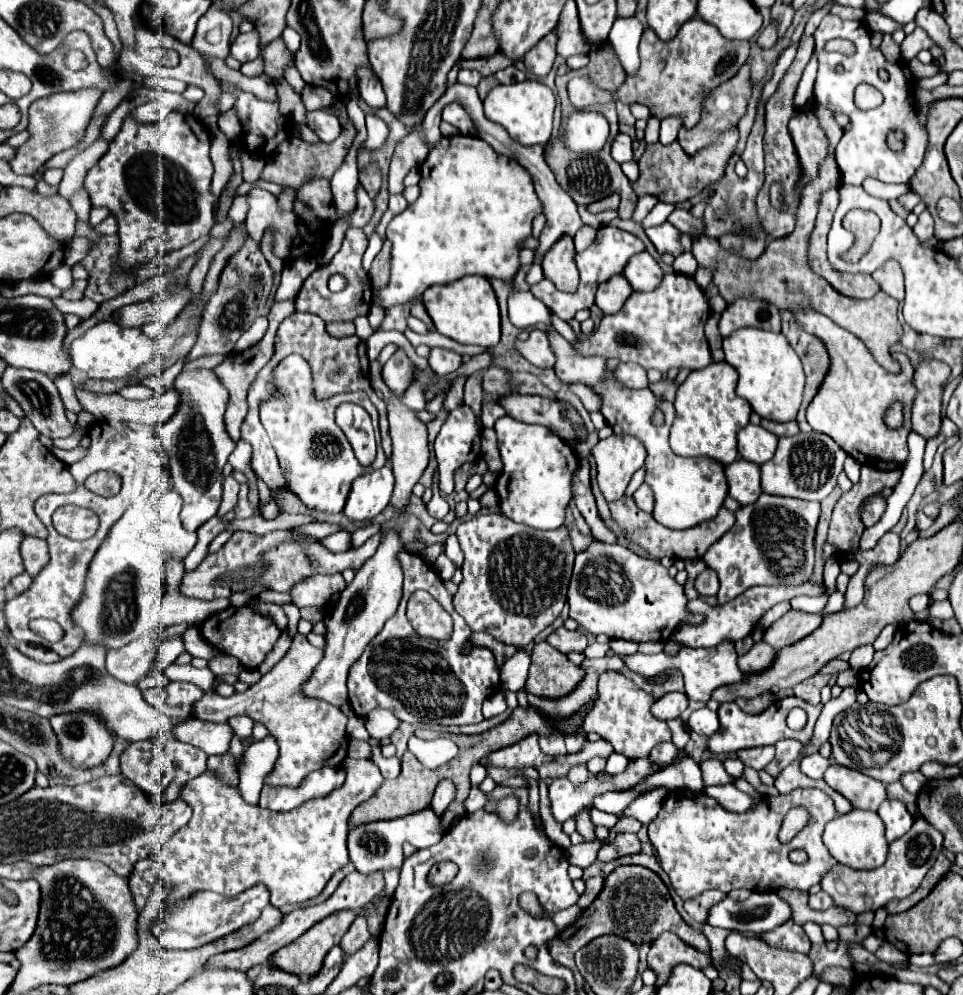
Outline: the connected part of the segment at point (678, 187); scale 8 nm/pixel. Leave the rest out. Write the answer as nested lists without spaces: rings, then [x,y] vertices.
[[[730,129],[720,137],[716,145],[710,145],[706,149],[700,149],[696,155],[688,157],[678,143],[672,145],[662,145],[662,143],[650,143],[644,149],[644,155],[640,157],[640,179],[633,184],[633,190],[638,197],[642,195],[654,195],[664,203],[682,203],[688,201],[690,197],[702,193],[706,187],[714,185],[722,175],[728,159],[734,153],[734,147],[738,143],[738,131]]]

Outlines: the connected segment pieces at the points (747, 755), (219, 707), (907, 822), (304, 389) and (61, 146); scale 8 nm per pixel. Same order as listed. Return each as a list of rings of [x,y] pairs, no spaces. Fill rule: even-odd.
[[[754,747],[754,749],[742,749],[738,753],[738,759],[756,771],[764,769],[772,759],[774,759],[774,747]]]
[[[298,633],[288,653],[248,691],[234,693],[232,697],[208,693],[194,705],[194,715],[200,717],[202,721],[212,723],[226,723],[234,715],[248,715],[254,721],[266,725],[266,729],[274,735],[280,747],[280,755],[276,759],[276,767],[270,771],[268,779],[264,779],[264,785],[298,787],[312,771],[322,769],[324,765],[342,763],[348,751],[348,735],[346,735],[348,717],[330,703],[324,703],[320,699],[304,699],[300,695],[304,679],[312,675],[320,659],[322,649],[310,645],[308,639]]]
[[[886,799],[880,809],[878,809],[880,819],[886,825],[886,839],[888,843],[900,839],[914,823],[914,817],[908,813],[906,805],[902,801],[894,801],[894,799]]]
[[[288,355],[276,365],[272,373],[272,385],[276,387],[276,393],[260,403],[260,421],[272,439],[272,445],[276,447],[280,467],[288,479],[288,489],[296,493],[310,509],[340,513],[344,509],[352,481],[360,475],[380,469],[386,463],[386,457],[380,449],[374,465],[362,467],[354,459],[350,441],[334,421],[336,407],[344,401],[360,401],[358,395],[362,393],[340,393],[326,401],[314,399],[312,373],[300,355]]]
[[[84,89],[84,91],[72,91],[72,93],[56,93],[48,99],[38,99],[30,105],[30,139],[18,147],[16,157],[10,161],[10,167],[18,175],[34,175],[40,165],[44,165],[48,159],[52,159],[56,153],[72,149],[82,143],[86,135],[86,127],[94,115],[96,103],[100,101],[102,91],[100,89]]]

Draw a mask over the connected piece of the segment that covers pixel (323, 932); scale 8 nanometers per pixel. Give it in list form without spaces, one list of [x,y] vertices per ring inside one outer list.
[[[346,909],[346,911],[338,911],[338,913],[332,913],[328,917],[324,917],[320,923],[316,923],[314,927],[310,927],[304,935],[300,935],[300,939],[292,941],[288,947],[282,947],[280,951],[276,951],[276,955],[272,955],[272,963],[284,971],[290,971],[302,979],[306,977],[312,977],[320,971],[322,967],[322,961],[324,961],[324,955],[340,943],[344,931],[348,931],[348,927],[352,925],[352,919],[356,919],[358,911],[352,911],[352,909]]]

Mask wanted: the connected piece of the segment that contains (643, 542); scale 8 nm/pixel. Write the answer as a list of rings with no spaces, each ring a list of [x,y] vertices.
[[[622,497],[618,501],[612,501],[610,503],[610,511],[612,511],[612,517],[614,521],[626,531],[626,537],[632,539],[636,545],[640,545],[642,549],[646,549],[652,557],[656,559],[662,559],[662,557],[674,557],[674,559],[702,559],[706,549],[716,543],[726,531],[732,529],[734,525],[734,513],[728,511],[726,507],[722,507],[718,511],[718,515],[710,521],[704,521],[692,529],[684,529],[684,531],[674,531],[674,529],[668,529],[660,523],[656,523],[656,519],[644,511],[640,511],[634,503],[632,497]]]

